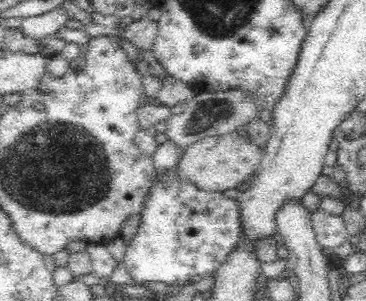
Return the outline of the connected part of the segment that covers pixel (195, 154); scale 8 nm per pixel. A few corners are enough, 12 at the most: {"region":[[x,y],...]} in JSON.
{"region":[[237,133],[184,147],[175,177],[200,191],[234,188],[259,170]]}

